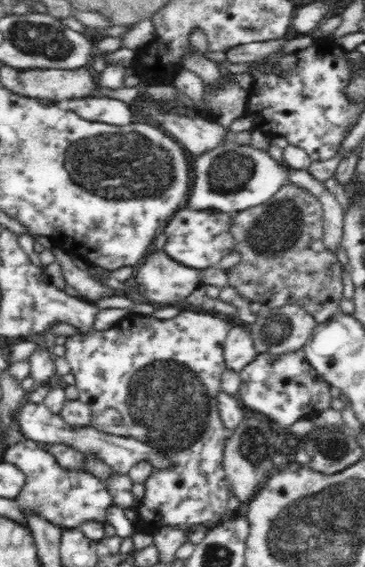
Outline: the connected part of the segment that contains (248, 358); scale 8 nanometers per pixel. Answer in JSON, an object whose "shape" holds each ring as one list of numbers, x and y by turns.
{"shape":[[243,325,232,327,223,346,225,366,238,374,245,365,255,360,257,355,251,333]]}

